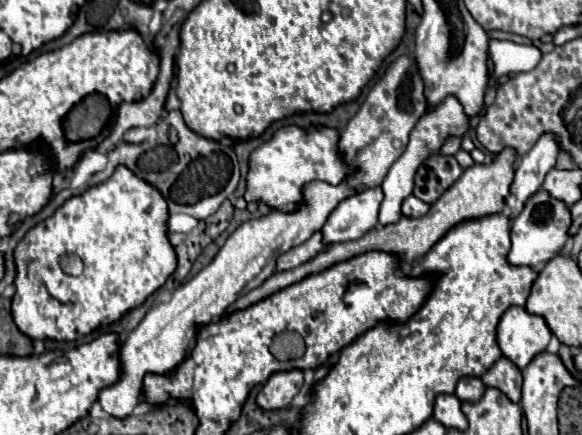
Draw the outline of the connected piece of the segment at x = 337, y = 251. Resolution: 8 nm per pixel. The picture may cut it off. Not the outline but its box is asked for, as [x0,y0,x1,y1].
[226,148,516,312]

